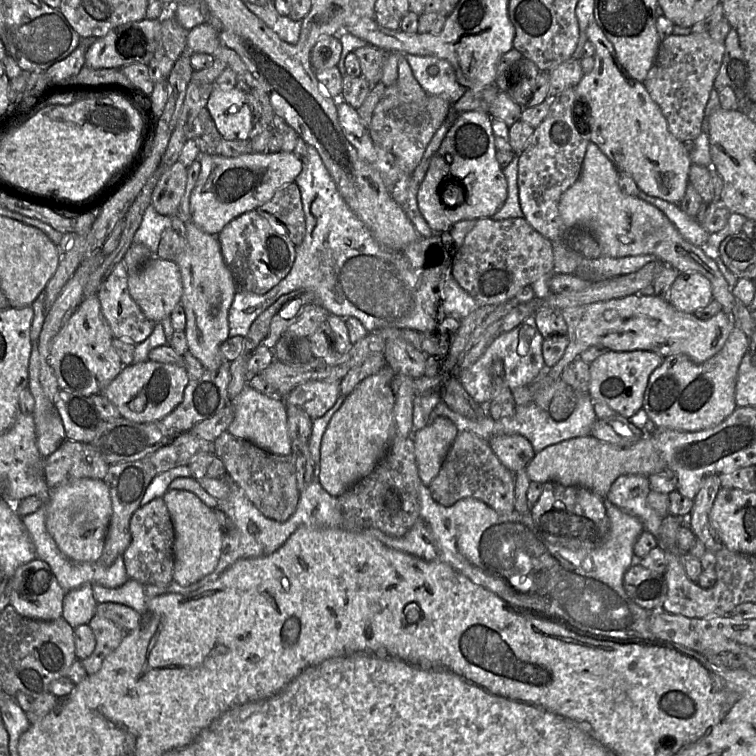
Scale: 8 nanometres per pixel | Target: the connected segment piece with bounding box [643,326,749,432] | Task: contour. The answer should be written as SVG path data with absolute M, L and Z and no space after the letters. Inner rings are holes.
M735 326L723 348L703 363L695 363L684 354L664 358L662 364L651 373L644 393L643 409L648 418L657 428L668 428L683 432L704 430L722 422L738 407L735 402L738 368L748 349L749 338L740 328Z

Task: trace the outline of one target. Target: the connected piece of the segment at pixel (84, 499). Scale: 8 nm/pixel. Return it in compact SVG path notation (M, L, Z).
M83 478L49 488L46 529L59 550L75 562L98 562L112 515L109 489L102 479Z

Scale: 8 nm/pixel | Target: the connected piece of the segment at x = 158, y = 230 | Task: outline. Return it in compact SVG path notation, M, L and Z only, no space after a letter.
M150 204L136 230L133 242L143 244L156 255L163 231L171 224L171 217L159 214Z

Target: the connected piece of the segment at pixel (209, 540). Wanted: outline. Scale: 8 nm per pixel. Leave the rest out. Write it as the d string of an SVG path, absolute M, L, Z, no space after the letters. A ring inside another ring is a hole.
M169 489L162 499L167 506L175 533L173 580L181 586L187 586L213 572L220 557L223 533L214 510L192 492Z

